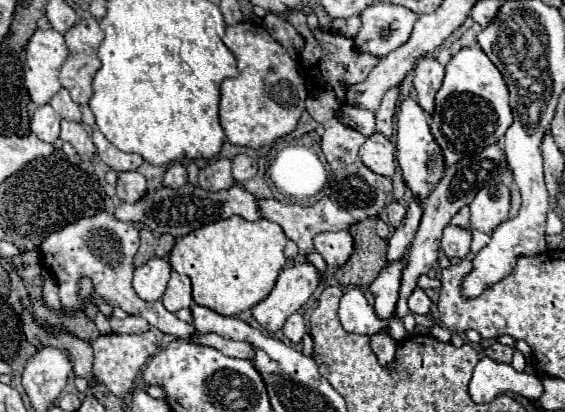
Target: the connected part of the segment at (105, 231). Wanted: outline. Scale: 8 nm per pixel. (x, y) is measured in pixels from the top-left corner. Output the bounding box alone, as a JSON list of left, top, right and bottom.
[40,212,196,340]

